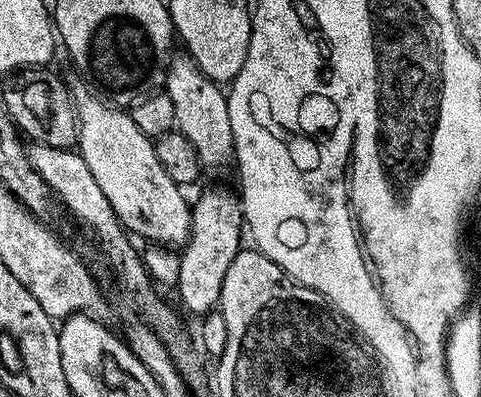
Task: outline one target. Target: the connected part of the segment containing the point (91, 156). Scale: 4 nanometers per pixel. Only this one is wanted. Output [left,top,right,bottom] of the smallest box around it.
[71,84,193,246]

